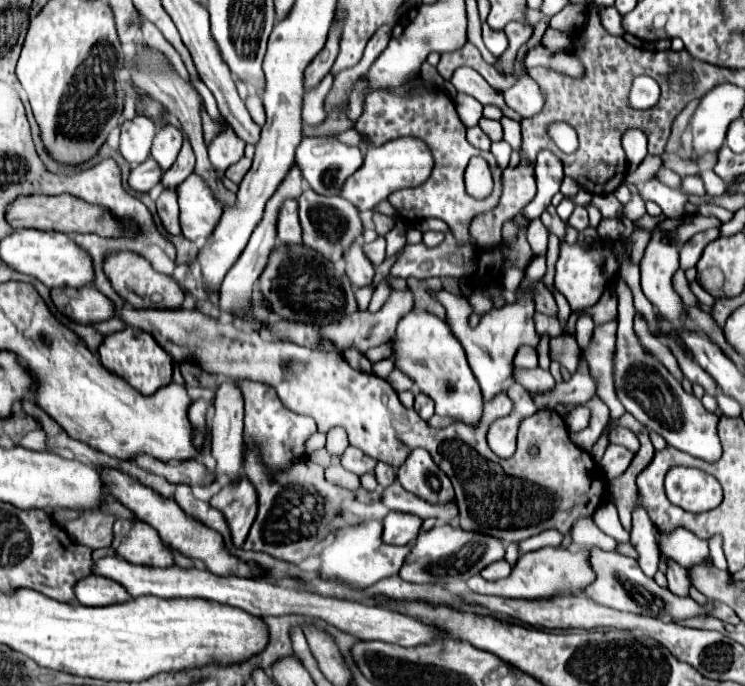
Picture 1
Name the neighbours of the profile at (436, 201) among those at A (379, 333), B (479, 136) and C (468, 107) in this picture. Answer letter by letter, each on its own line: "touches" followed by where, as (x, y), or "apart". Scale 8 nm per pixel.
A: apart
B: touches (473, 145)
C: touches (457, 114)

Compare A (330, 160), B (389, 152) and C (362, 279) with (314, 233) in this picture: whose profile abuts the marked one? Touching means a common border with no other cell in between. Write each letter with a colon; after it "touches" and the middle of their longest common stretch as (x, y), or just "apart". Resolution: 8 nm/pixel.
A: touches (321, 193)
B: touches (350, 201)
C: touches (347, 249)

